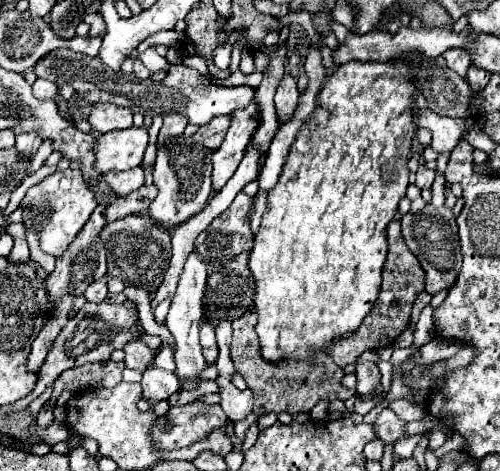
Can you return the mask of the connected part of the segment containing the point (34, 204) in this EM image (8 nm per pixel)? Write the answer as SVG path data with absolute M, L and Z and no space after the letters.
M67 168L65 172L55 172L39 184L31 186L21 200L23 204L23 220L21 224L27 230L33 230L39 236L39 246L43 252L51 256L61 256L71 240L77 236L79 228L89 220L91 212L97 206L95 192L87 186L83 174L79 170Z

